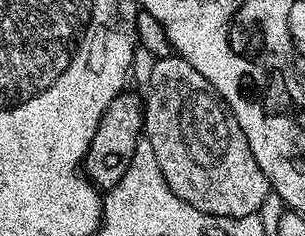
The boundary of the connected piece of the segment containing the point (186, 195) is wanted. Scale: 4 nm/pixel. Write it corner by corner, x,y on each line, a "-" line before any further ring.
173,55
156,59
146,84
148,97
144,102
143,136
162,167
162,175
190,207
219,217
251,217
261,212
264,200
270,197
266,175
258,167
246,143
232,108
220,98
220,93
186,58

